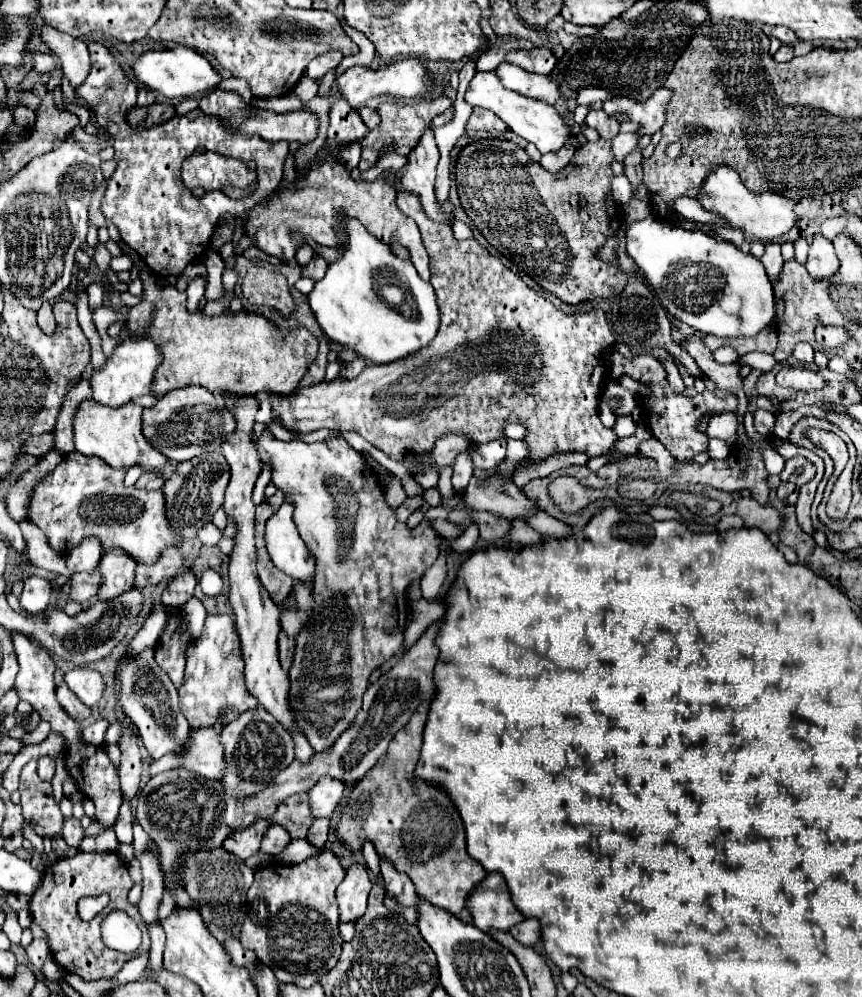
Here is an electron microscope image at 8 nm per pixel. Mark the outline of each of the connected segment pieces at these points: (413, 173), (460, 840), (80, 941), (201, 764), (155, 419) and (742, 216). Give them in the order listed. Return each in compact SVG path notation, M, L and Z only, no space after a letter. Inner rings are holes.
M426 129L426 135L420 137L418 145L412 149L412 153L406 155L406 159L408 163L404 165L404 171L400 175L400 185L406 191L412 191L420 197L422 207L432 221L450 223L454 217L454 209L450 201L446 201L444 205L438 205L434 197L434 177L436 177L436 165L438 165L440 153L438 153L432 129Z
M428 701L422 703L408 725L396 733L388 745L388 753L374 765L374 769L370 769L370 773L366 773L366 777L354 785L346 807L340 811L336 837L354 853L360 851L362 841L366 843L368 839L380 859L392 861L398 871L410 877L416 893L424 901L446 909L464 923L472 923L472 915L464 907L464 901L474 885L486 877L486 871L476 859L468 855L462 819L452 801L446 801L446 793L424 781L410 781L412 771L420 759L426 713Z
M80 851L78 855L74 855L74 857L70 857L70 859L58 859L56 863L52 863L52 865L44 871L42 885L40 885L40 889L34 893L34 897L32 897L32 901L30 901L30 913L32 913L32 921L34 921L36 925L40 925L40 929L44 929L46 939L48 939L50 953L52 953L52 957L54 957L54 961L56 961L56 965L58 965L60 969L64 969L64 971L68 971L68 973L74 973L74 975L78 975L78 977L84 979L84 981L96 981L96 979L104 979L104 977L114 977L114 975L122 969L124 961L128 961L130 957L134 957L134 955L138 955L138 953L148 953L148 951L150 951L148 927L142 923L136 905L132 905L132 903L128 901L128 891L130 891L132 885L134 885L134 881L132 881L130 875L128 875L126 861L124 861L118 853L82 853L82 851ZM102 893L108 893L108 895L110 895L108 907L106 907L100 915L96 915L92 921L82 921L80 915L78 915L78 911L76 911L76 903L78 903L82 897L88 897L88 895L90 895L90 897L98 897L98 895L102 895ZM110 911L124 911L124 913L128 913L128 915L138 923L138 927L140 927L140 931L142 931L142 949L136 951L134 955L126 955L126 953L114 951L114 949L110 949L110 947L104 945L104 941L102 941L102 917L106 917Z
M196 729L190 731L190 745L182 749L182 753L166 753L166 757L152 761L150 775L182 767L192 773L198 773L206 779L220 779L224 761L222 761L222 745L216 729Z
M186 385L178 387L162 397L158 397L154 407L144 409L144 437L150 445L156 445L164 457L172 461L188 461L202 453L220 451L220 445L226 441L226 435L234 431L234 417L228 413L222 395L214 395L208 389Z
M716 167L714 171L710 171L706 181L702 181L702 185L700 185L696 201L708 213L716 213L718 217L722 217L732 227L746 231L746 235L750 239L756 239L762 243L768 243L768 241L782 237L784 233L788 233L794 227L794 221L796 221L796 215L792 211L796 205L794 201L790 201L782 195L776 195L772 191L754 193L754 191L746 189L740 175L730 167Z

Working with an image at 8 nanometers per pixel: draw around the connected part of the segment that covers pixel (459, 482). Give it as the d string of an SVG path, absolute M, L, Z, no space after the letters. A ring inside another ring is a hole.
M460 453L454 461L454 475L452 475L452 485L456 491L462 491L472 477L472 459L468 453Z

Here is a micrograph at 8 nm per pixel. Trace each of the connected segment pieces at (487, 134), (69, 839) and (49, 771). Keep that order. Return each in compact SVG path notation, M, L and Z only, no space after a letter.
M474 109L468 125L466 125L466 133L470 137L476 139L494 139L494 137L502 137L502 131L506 131L506 125L502 123L502 119L486 109Z
M74 817L66 819L66 821L64 821L64 829L62 829L62 837L64 837L64 841L66 841L70 847L76 847L76 849L78 849L80 843L82 843L82 839L84 839L84 829L82 829L80 821L74 819Z
M40 757L38 759L38 777L52 779L54 769L56 769L56 759L52 759L52 757Z

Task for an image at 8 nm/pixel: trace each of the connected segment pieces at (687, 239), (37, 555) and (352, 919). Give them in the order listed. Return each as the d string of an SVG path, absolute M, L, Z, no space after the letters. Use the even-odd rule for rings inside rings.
M656 217L632 223L632 231L626 233L626 239L628 257L642 269L644 281L662 299L664 309L694 331L704 335L712 333L716 337L754 337L774 321L774 291L764 265L754 255L742 253L730 241L700 231L686 231Z
M30 521L20 523L22 535L26 539L26 557L32 565L42 567L46 571L52 571L56 575L70 575L70 571L64 565L64 555L50 549L46 535Z
M352 865L346 871L344 881L336 889L336 901L340 907L340 923L356 923L366 913L368 893L372 881L364 865Z

